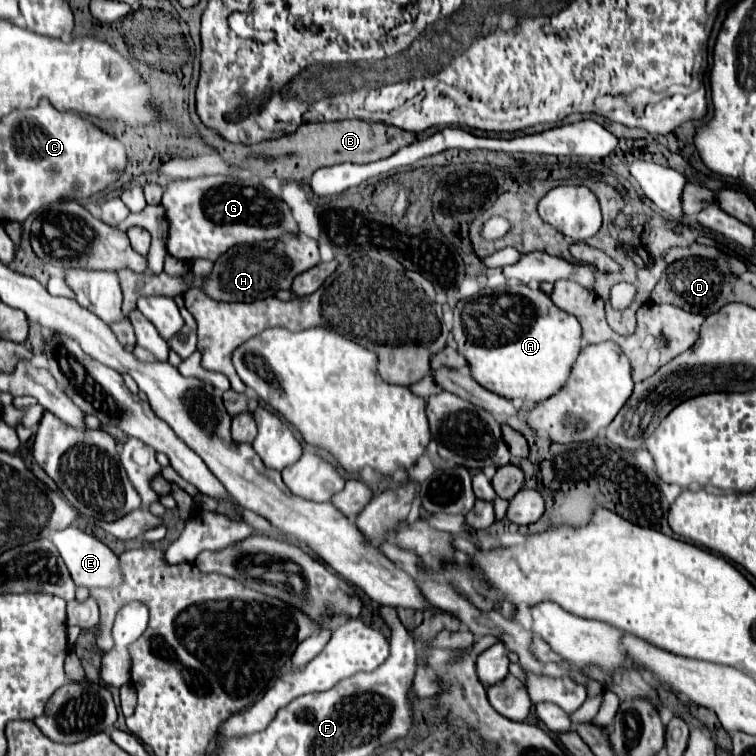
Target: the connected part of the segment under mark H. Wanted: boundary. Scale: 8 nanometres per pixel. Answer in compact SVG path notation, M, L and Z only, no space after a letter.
M282 234L276 240L264 240L256 244L240 244L220 254L212 272L200 280L200 290L212 300L220 302L256 302L276 296L280 290L290 290L292 280L320 264L318 244L306 234Z

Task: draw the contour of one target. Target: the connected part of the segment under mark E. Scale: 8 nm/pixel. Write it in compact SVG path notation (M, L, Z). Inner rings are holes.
M66 528L60 530L52 536L54 546L58 548L62 560L66 562L72 580L76 582L76 586L86 586L86 588L110 588L110 586L118 586L120 584L120 566L118 566L118 556L106 546L102 544L98 538L86 534L80 528Z

